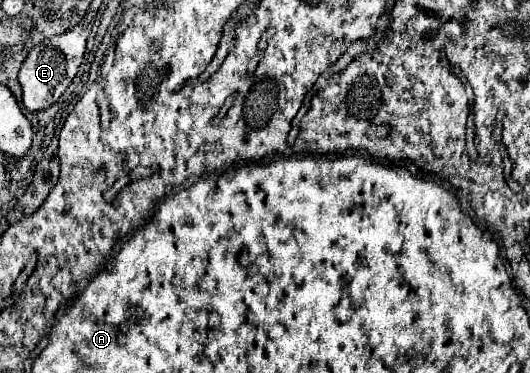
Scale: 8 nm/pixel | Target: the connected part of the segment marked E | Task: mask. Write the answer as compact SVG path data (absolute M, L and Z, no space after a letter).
M79 23L77 27L73 27L61 35L45 39L43 43L35 45L29 51L29 55L23 61L21 71L19 71L19 83L21 83L21 91L23 91L25 109L41 111L45 107L51 107L61 97L61 93L71 83L71 79L77 75L77 69L83 61L87 35L89 35L89 29Z

